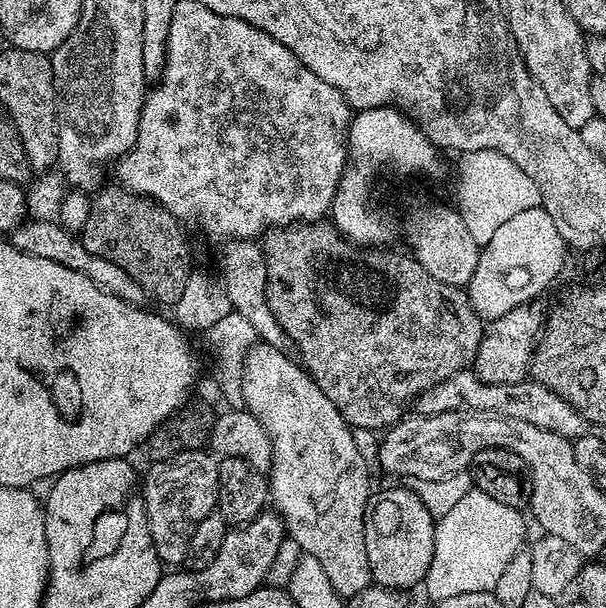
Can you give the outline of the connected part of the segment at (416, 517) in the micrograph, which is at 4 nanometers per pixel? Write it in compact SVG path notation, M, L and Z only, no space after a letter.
M389 487L386 491L374 490L365 505L365 552L367 571L373 574L372 582L379 587L392 587L404 592L405 587L413 587L424 580L431 563L431 553L435 545L435 515L425 508L425 503L413 491L405 487Z

